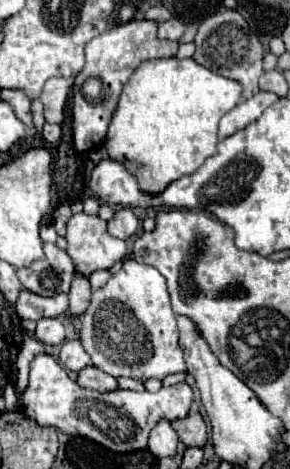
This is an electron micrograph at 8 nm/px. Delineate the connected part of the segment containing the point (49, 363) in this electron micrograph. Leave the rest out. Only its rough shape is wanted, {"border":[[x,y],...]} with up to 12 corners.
{"border":[[51,354],[31,362],[23,410],[113,452],[185,418],[181,382],[159,392],[85,390]]}

